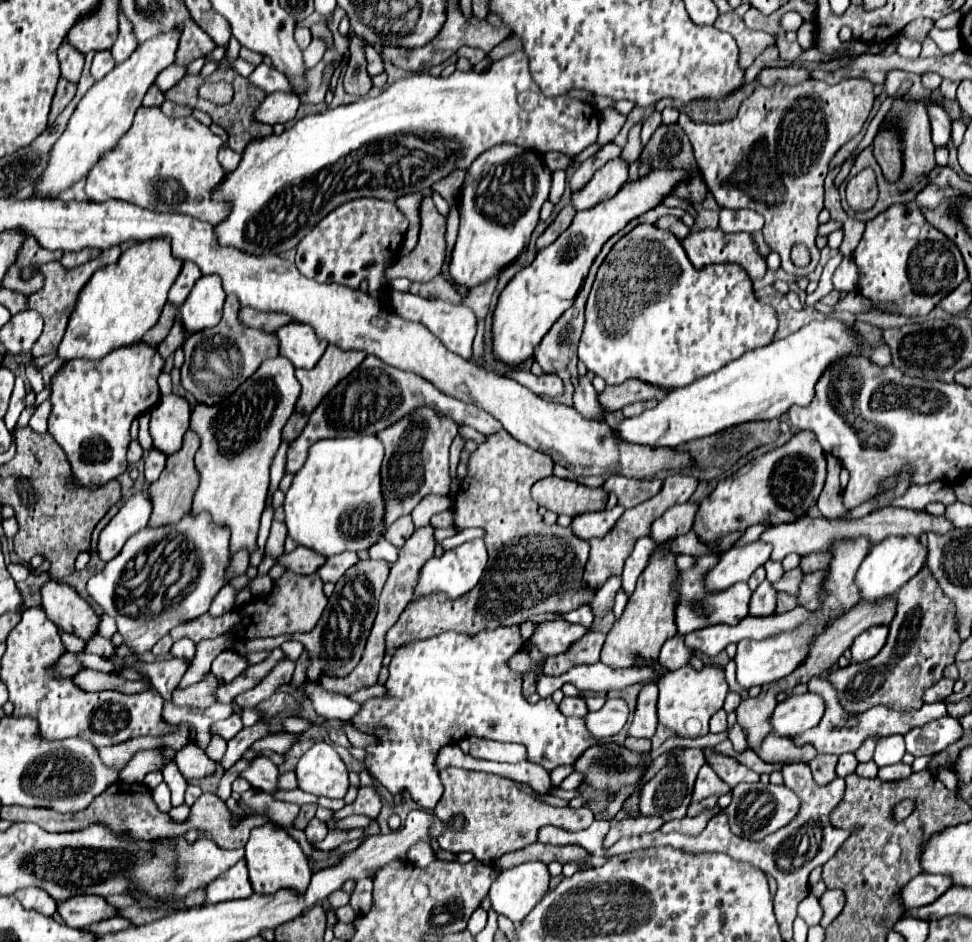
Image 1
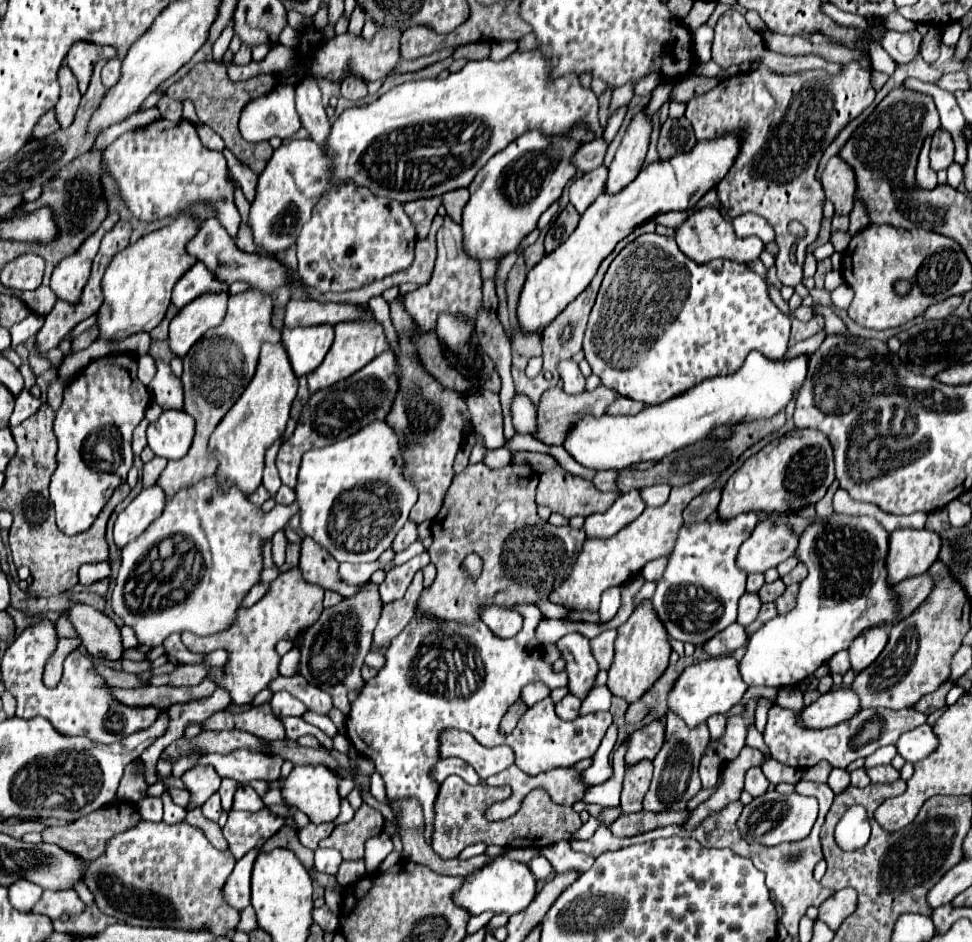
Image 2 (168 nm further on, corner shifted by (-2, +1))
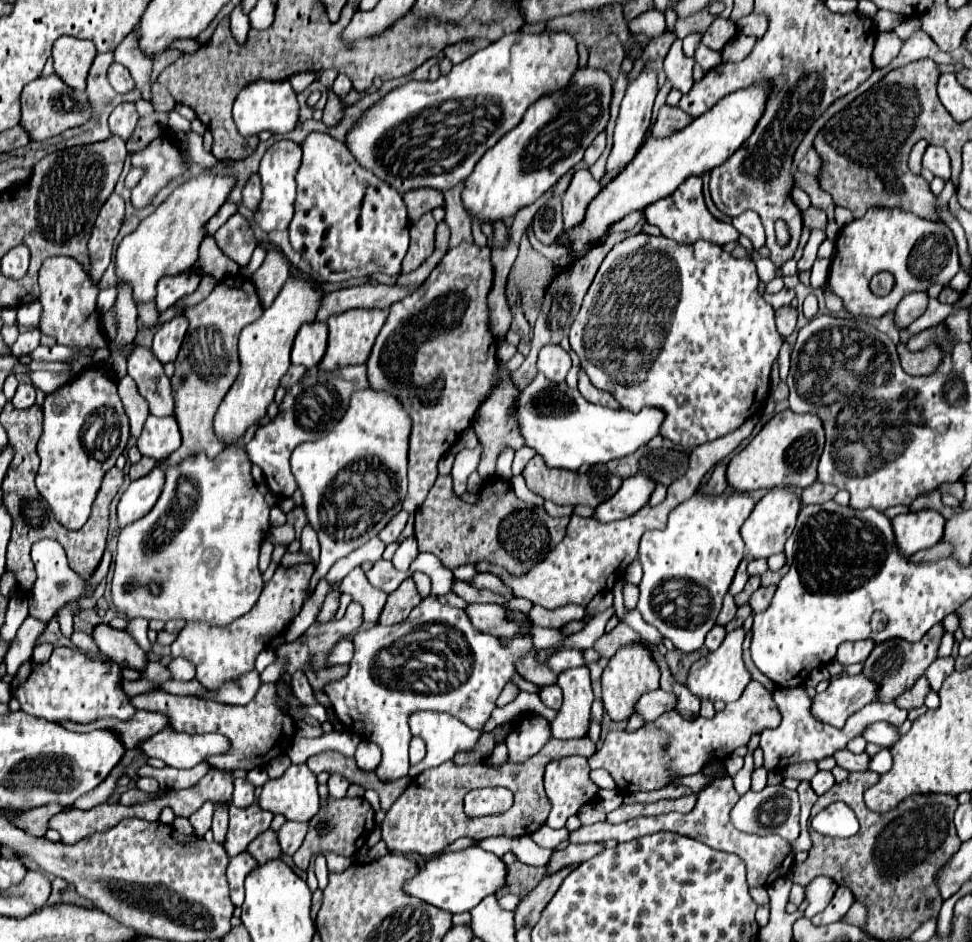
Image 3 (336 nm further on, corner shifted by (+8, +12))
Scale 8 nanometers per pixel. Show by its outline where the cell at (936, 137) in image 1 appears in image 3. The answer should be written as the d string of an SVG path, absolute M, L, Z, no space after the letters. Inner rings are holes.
M928 145L922 157L922 167L930 169L938 177L944 177L944 181L950 179L950 157L944 147Z

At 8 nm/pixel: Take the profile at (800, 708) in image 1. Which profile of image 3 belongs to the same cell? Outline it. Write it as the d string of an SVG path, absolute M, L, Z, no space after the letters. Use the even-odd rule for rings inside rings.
M862 673L840 675L830 681L826 691L818 693L812 699L810 711L818 721L842 727L854 711L862 709L866 703L872 703L876 699L874 691L876 687L870 683L870 679L864 679Z

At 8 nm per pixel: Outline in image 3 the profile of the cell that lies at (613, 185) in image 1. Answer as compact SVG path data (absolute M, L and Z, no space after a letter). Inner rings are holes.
M644 69L636 81L632 81L626 89L626 95L622 99L622 105L620 105L620 115L616 119L616 127L614 127L614 145L612 145L612 151L608 155L608 161L606 161L606 173L610 171L616 171L616 169L624 169L632 159L634 155L638 153L640 145L642 145L642 139L644 139L644 133L650 125L650 117L652 117L652 105L654 105L654 97L658 93L658 87L656 87L656 73L652 69Z

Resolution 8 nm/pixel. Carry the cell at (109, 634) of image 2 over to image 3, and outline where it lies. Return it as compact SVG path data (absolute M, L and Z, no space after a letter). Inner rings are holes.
M98 623L92 629L92 639L98 645L100 653L120 667L134 667L142 671L146 667L146 653L134 643L134 639L120 629L114 629L106 623Z

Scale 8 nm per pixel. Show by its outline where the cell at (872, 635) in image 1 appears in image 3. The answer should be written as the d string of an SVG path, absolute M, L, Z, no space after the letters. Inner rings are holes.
M862 639L862 641L846 641L838 647L838 653L836 653L836 661L842 663L844 667L846 665L852 665L852 663L862 663L866 661L866 657L870 655L874 647L874 641L872 639Z

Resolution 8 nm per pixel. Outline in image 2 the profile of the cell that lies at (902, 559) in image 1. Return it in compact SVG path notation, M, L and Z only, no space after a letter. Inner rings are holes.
M902 528L890 534L888 580L892 584L926 572L938 558L940 536L928 530Z

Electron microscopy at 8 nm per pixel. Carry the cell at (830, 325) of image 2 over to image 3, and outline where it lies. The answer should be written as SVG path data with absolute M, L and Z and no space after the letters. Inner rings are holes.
M788 305L788 307L782 307L776 311L776 327L780 329L780 335L782 337L788 337L794 327L796 327L796 317L798 317L798 309Z

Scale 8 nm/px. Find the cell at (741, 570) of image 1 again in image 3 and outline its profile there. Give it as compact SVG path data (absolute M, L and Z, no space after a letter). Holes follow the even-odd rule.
M788 487L770 489L756 503L754 511L750 513L750 517L746 519L746 523L740 529L740 535L742 535L744 545L746 545L746 555L750 559L760 559L760 557L770 557L774 553L782 553L786 539L794 531L798 511L800 511L800 499L792 493L792 489L788 489Z

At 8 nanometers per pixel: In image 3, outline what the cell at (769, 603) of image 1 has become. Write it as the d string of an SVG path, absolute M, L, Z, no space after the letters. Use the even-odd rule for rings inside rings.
M726 593L722 611L720 611L720 615L718 615L718 623L720 623L720 625L726 625L728 621L732 621L734 615L736 615L736 609L738 609L738 607L736 607L736 603L734 603L734 595Z

